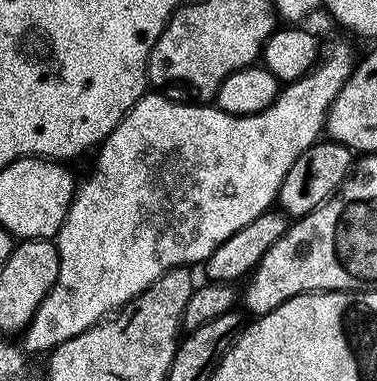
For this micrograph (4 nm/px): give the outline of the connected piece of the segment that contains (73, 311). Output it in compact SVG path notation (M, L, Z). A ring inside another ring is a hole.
M332 45L330 53L327 56L325 53L307 76L302 76L298 80L293 80L291 84L285 85L279 91L277 98L263 112L257 112L251 116L233 116L223 112L217 106L207 106L202 102L177 104L176 101L169 100L166 96L153 96L153 94L140 97L128 110L126 117L102 141L97 149L98 157L94 160L94 169L91 170L90 177L83 184L81 181L77 185L74 198L70 201L70 209L62 223L62 229L59 230L56 237L58 257L60 258L58 281L52 286L52 290L44 298L44 302L40 302L36 314L24 330L25 351L46 354L57 344L68 342L68 338L76 338L76 334L88 330L99 320L109 317L111 313L127 304L129 300L136 299L141 292L148 290L148 286L152 286L152 282L156 282L168 270L183 266L195 266L194 264L201 265L212 254L212 250L216 250L216 246L228 242L228 238L232 238L232 234L236 234L236 230L244 230L244 226L248 226L253 220L260 218L260 214L271 211L272 205L278 199L280 186L284 182L284 174L288 174L288 170L292 170L292 162L296 162L296 158L300 158L300 154L304 154L304 150L317 144L323 135L326 116L330 113L332 102L336 98L336 94L340 94L344 82L354 71L355 63L356 56L350 53L348 45Z

